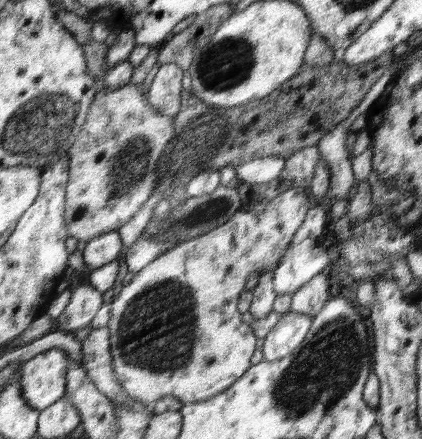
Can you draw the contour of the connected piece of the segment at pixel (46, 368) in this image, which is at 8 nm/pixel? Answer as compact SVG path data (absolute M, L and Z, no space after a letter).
M54 348L23 365L21 384L30 406L42 411L65 398L71 360L68 351Z

